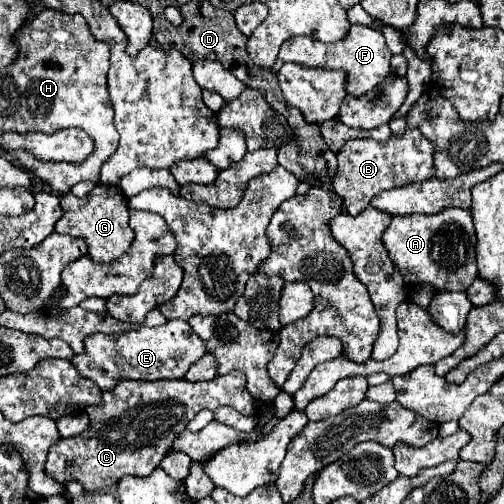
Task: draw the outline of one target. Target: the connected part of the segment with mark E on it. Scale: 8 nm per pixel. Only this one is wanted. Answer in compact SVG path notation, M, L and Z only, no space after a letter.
M169 320L165 326L121 332L121 334L91 334L84 340L85 353L75 354L72 363L85 378L95 380L101 392L113 390L117 380L175 380L183 378L193 362L205 354L203 342L183 320Z

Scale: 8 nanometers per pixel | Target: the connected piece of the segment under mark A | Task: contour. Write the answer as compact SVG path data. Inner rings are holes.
M447 208L439 214L393 217L381 240L405 284L425 282L433 284L437 290L467 290L469 284L479 276L475 260L475 228L467 210Z

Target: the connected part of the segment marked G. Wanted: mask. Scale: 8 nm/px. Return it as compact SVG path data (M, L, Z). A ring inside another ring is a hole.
M97 184L95 190L89 192L87 198L63 194L61 196L61 208L63 208L63 216L55 224L55 232L69 234L75 238L83 238L87 242L89 256L95 262L111 264L113 260L119 260L119 256L123 256L129 250L129 246L133 242L133 230L129 228L127 198L119 186Z

